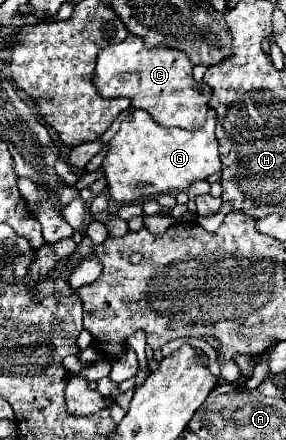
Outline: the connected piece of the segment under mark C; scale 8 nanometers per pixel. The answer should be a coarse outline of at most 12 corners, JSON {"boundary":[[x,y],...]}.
{"boundary":[[129,33],[97,55],[103,97],[199,129],[211,87],[189,57]]}

